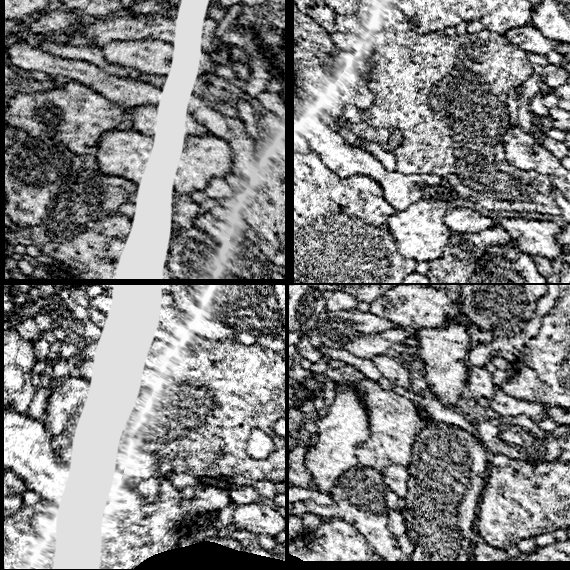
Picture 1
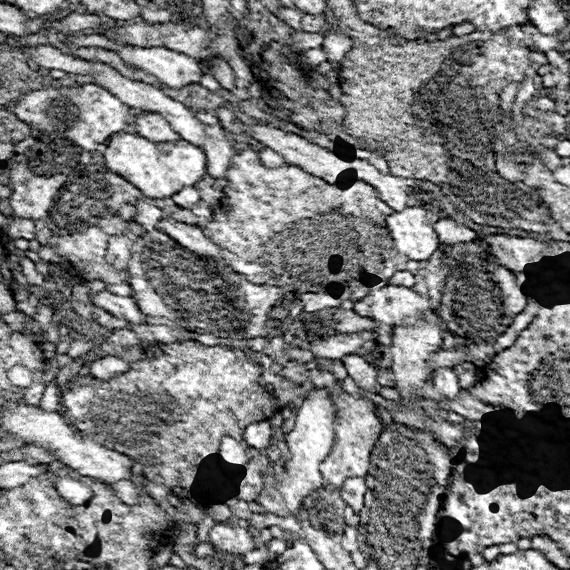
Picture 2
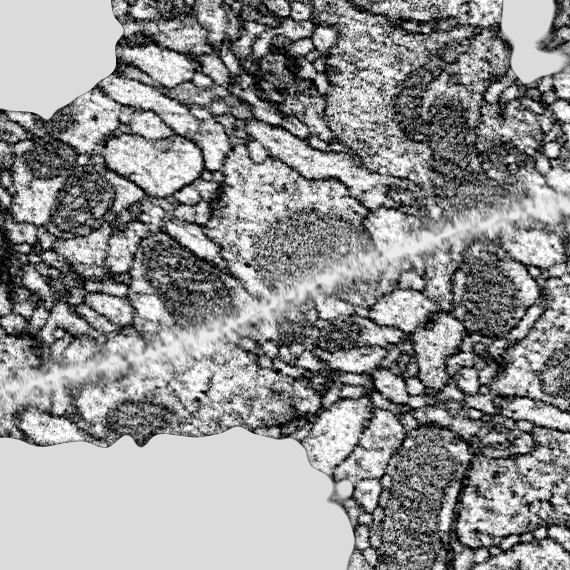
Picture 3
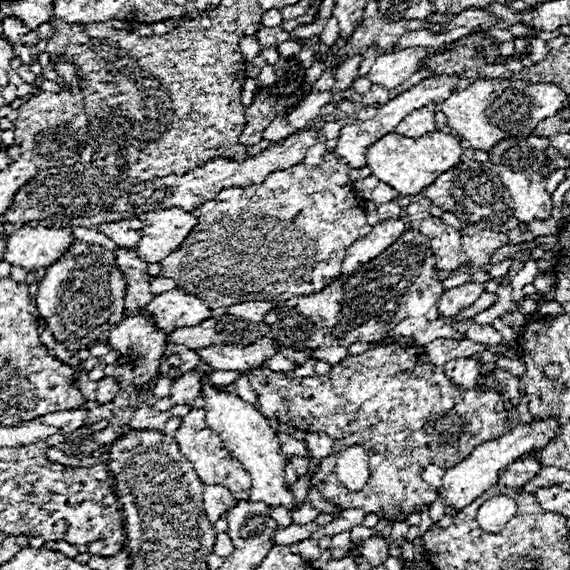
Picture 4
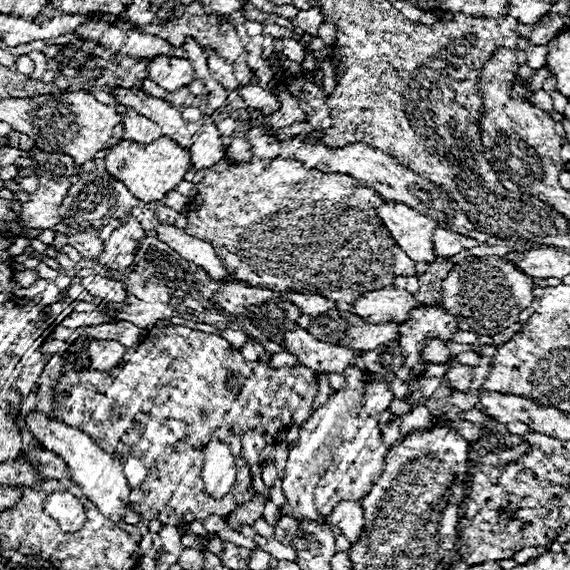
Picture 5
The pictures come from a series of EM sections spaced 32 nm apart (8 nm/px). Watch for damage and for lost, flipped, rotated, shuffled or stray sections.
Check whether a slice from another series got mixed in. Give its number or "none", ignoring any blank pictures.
none

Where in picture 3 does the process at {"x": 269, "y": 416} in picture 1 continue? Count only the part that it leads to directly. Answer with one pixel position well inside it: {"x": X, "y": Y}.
{"x": 194, "y": 394}

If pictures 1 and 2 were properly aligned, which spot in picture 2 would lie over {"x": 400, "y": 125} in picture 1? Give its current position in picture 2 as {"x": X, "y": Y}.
{"x": 386, "y": 134}

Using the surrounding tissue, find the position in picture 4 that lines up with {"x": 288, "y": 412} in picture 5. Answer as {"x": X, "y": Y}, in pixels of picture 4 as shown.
{"x": 280, "y": 410}

